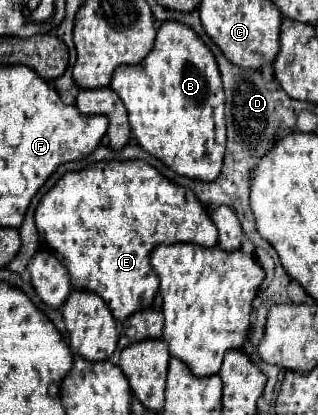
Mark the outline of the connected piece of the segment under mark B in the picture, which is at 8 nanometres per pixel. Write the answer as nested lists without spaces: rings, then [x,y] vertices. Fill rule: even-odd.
[[[164,21],[156,33],[156,43],[148,57],[138,65],[120,65],[112,75],[110,89],[114,89],[126,105],[132,133],[144,151],[190,179],[214,181],[218,177],[226,143],[224,91],[216,59],[192,27],[176,21]]]

